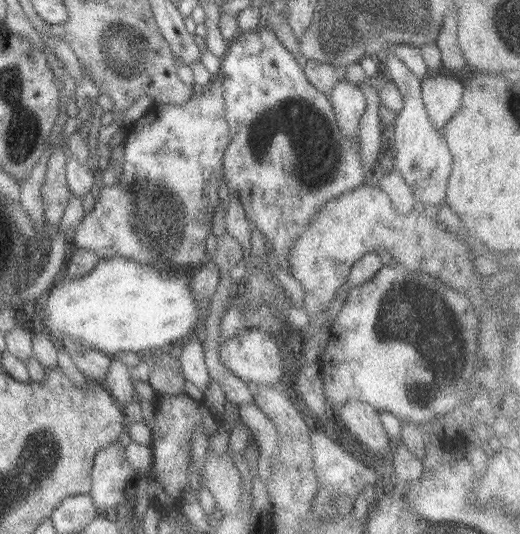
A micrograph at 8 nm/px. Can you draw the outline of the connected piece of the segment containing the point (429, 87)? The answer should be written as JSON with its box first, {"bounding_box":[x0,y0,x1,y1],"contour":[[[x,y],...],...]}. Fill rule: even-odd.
{"bounding_box":[420,73,462,128],"contour":[[[428,73],[421,78],[420,95],[433,128],[441,127],[459,110],[462,99],[462,85],[459,80]]]}

